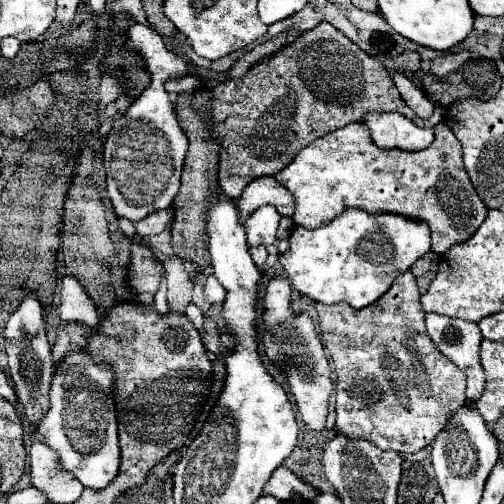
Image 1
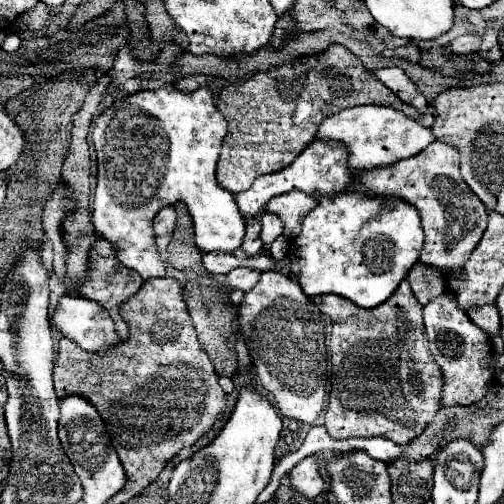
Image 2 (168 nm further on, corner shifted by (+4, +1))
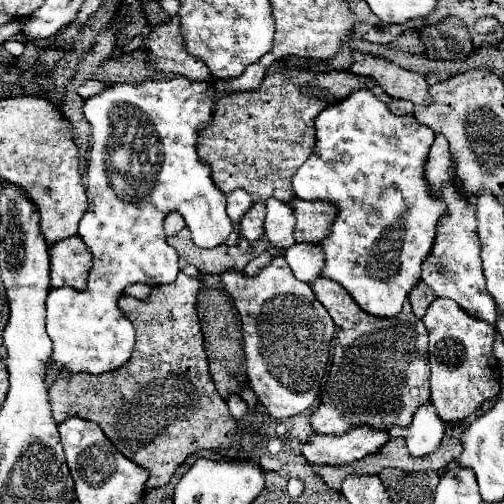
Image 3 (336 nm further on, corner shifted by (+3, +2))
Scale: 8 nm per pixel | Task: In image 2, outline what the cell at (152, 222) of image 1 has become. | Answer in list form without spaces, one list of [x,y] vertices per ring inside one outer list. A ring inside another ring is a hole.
[[[171,205],[163,207],[155,215],[153,229],[155,229],[155,233],[161,233],[161,235],[171,235],[173,233],[173,229],[175,229],[175,209]]]

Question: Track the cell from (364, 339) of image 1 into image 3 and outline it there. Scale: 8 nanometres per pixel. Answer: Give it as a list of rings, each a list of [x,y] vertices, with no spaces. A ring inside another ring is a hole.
[[[318,278],[312,282],[316,298],[322,302],[322,306],[328,310],[336,324],[334,340],[330,342],[330,350],[326,356],[326,370],[322,378],[322,388],[318,396],[318,404],[310,414],[310,426],[320,434],[342,434],[344,430],[350,430],[354,426],[370,424],[374,428],[390,430],[392,426],[410,424],[410,416],[414,414],[414,408],[418,404],[424,404],[430,400],[430,366],[428,366],[428,336],[422,320],[418,320],[410,308],[410,302],[406,300],[402,312],[394,320],[378,320],[370,314],[366,314],[354,298],[334,280]]]

